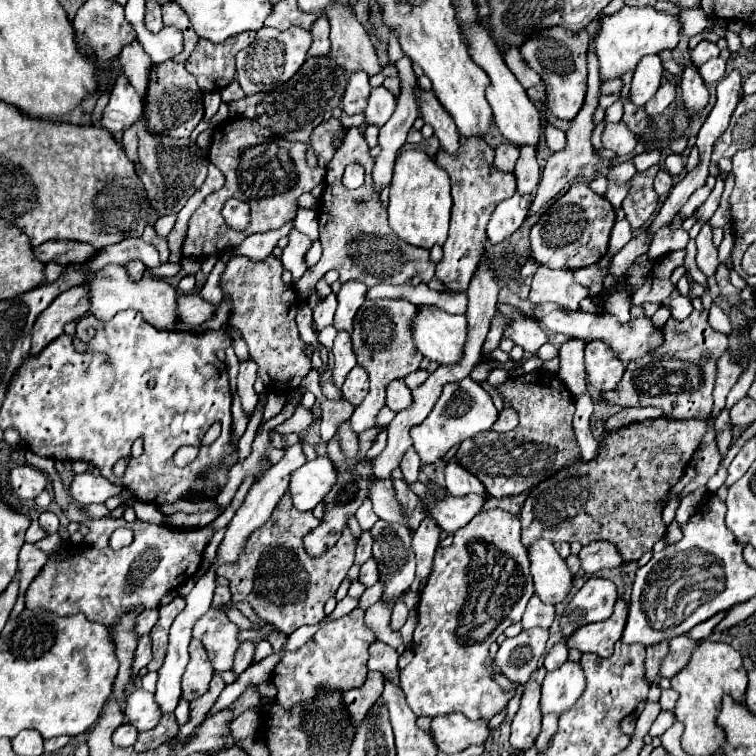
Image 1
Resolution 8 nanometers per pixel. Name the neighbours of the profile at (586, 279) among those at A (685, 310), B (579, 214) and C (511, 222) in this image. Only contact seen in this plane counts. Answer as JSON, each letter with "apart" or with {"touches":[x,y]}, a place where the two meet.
{"A":"apart","B":{"touches":[585,266]},"C":"apart"}

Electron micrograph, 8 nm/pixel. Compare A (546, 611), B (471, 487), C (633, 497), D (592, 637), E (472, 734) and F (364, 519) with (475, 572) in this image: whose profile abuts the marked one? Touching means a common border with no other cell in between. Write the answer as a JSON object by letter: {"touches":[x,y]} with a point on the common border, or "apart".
{"A":{"touches":[526,607]},"B":"apart","C":{"touches":[520,531]},"D":"apart","E":{"touches":[463,715]},"F":"apart"}

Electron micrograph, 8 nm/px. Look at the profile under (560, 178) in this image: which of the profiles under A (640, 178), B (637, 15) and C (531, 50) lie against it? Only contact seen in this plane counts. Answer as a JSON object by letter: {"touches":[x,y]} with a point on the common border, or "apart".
{"A":"apart","B":{"touches":[598,64]},"C":{"touches":[586,85]}}

